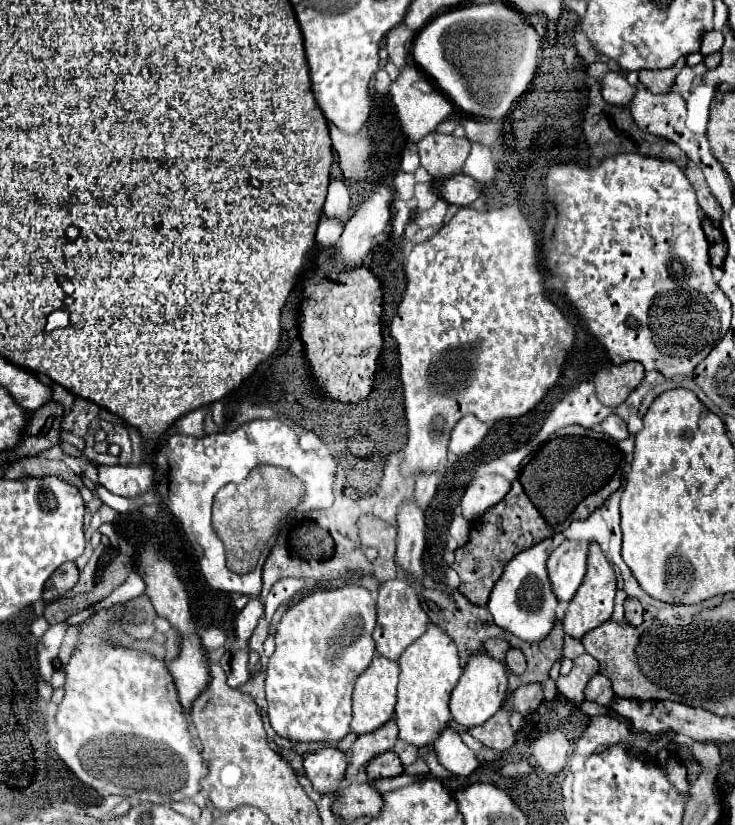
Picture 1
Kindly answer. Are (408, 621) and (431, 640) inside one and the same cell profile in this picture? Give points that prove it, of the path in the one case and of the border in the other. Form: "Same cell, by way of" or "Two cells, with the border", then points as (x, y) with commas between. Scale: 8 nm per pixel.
Two cells, with the border (397, 661), (400, 658), (400, 655), (402, 655), (402, 653), (410, 645), (412, 645), (412, 643), (415, 643), (426, 632), (429, 622)

